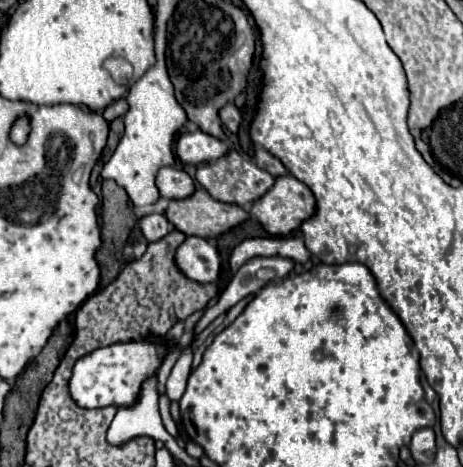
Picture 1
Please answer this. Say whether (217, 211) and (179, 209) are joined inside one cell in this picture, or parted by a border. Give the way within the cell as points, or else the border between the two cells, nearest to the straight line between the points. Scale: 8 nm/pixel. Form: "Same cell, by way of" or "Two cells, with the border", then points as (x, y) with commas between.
Same cell, by way of (198, 205)

